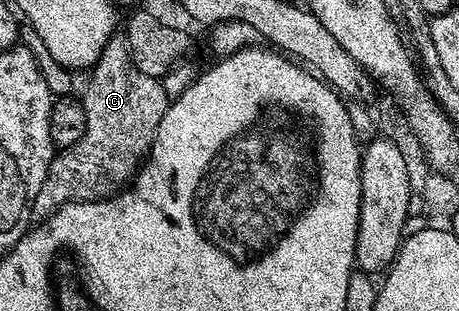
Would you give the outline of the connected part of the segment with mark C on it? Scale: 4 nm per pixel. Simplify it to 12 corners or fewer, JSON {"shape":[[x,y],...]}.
{"shape":[[123,35],[82,95],[86,134],[53,155],[37,221],[106,200],[147,157],[168,109]]}

